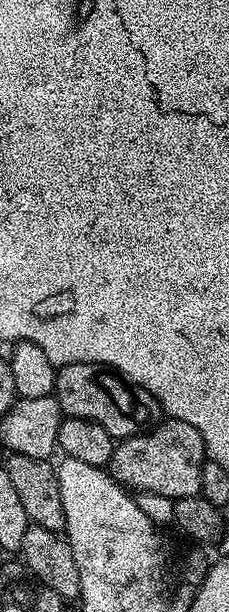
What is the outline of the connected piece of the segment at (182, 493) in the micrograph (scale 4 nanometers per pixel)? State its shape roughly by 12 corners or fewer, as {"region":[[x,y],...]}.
{"region":[[168,418],[117,441],[110,473],[129,491],[200,494],[198,428]]}

